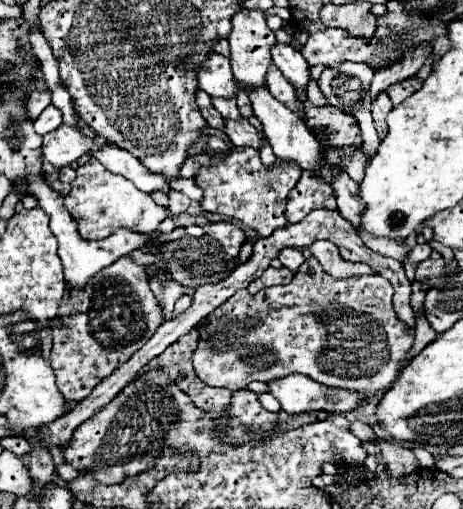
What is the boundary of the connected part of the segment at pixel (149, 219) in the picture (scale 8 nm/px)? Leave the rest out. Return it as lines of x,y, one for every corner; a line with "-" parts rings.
90,158
88,164
84,164
76,170
76,180
72,182
70,194
64,196
64,206
72,214
72,218
76,220
80,236
86,240
102,240
102,238
114,234
118,228
148,234
150,236
150,242
148,242
150,250
146,250
146,254
152,254
158,262
146,266
144,270
146,270
148,278
158,276
162,282
166,282
170,278
170,272
164,266
164,258
160,252
160,248
166,246
166,242
162,242
160,240
162,234
156,232
160,222
168,216
168,208
158,206
148,194
142,194
142,190
138,190
130,180
126,180
118,174
112,174
102,164
98,164
98,160

